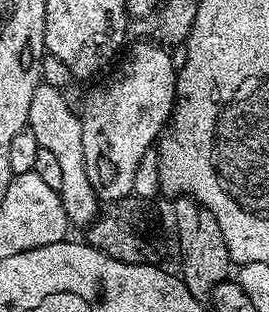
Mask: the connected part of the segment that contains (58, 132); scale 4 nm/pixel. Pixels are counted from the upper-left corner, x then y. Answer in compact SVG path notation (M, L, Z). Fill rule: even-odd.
M40 85L37 93L33 93L33 105L29 105L29 130L37 137L40 147L49 149L49 153L57 156L61 168L61 205L65 205L67 222L72 228L86 229L95 222L100 214L100 196L96 195L93 185L89 185L89 173L85 173L85 149L81 146L82 118L67 104L62 90L57 87Z

